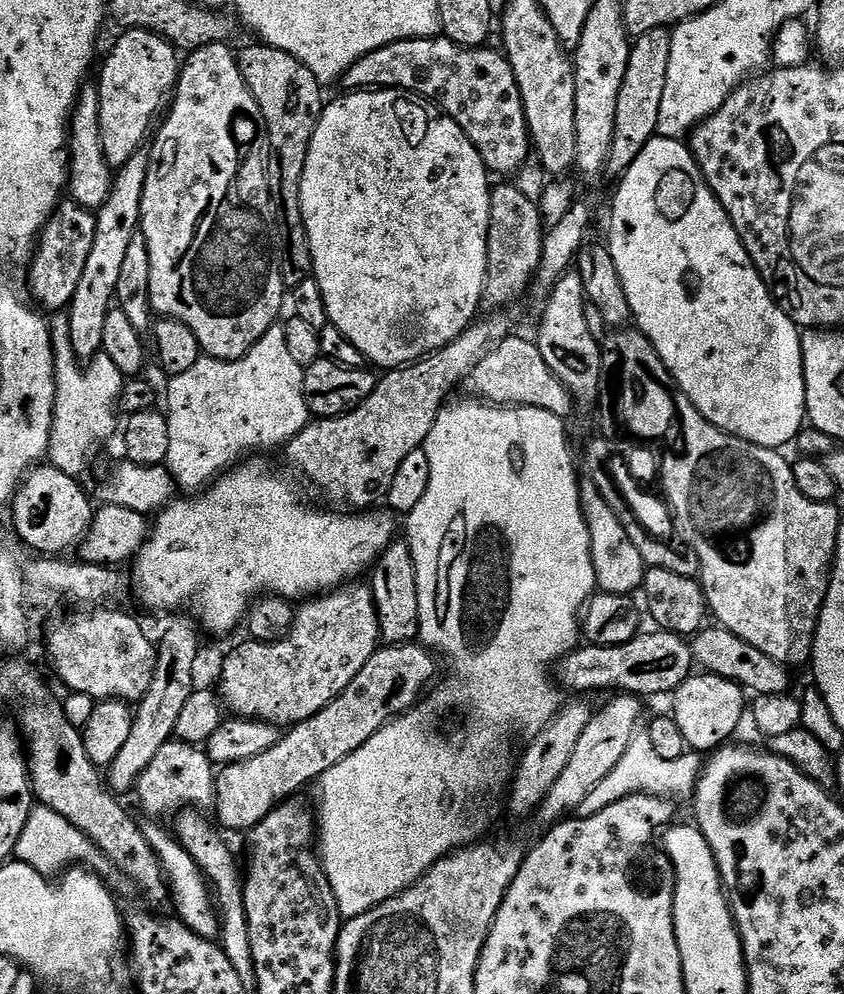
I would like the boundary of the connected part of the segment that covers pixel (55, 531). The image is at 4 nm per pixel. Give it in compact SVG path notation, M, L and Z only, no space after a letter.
M37 466L24 477L19 491L11 501L10 509L12 508L12 520L16 523L15 535L33 553L64 554L67 548L75 549L83 540L84 535L88 532L88 527L92 525L94 504L88 501L88 496L84 493L84 488L80 483L81 481L77 477L51 466Z

